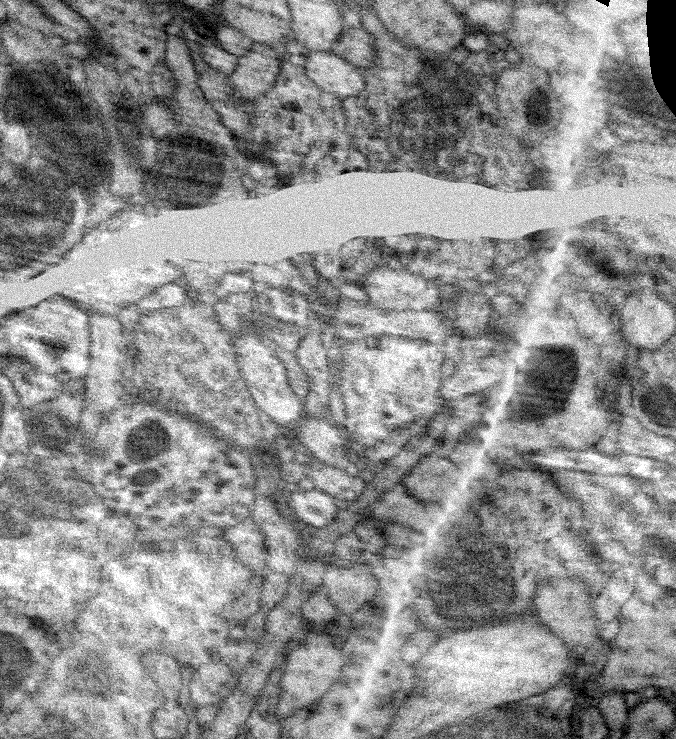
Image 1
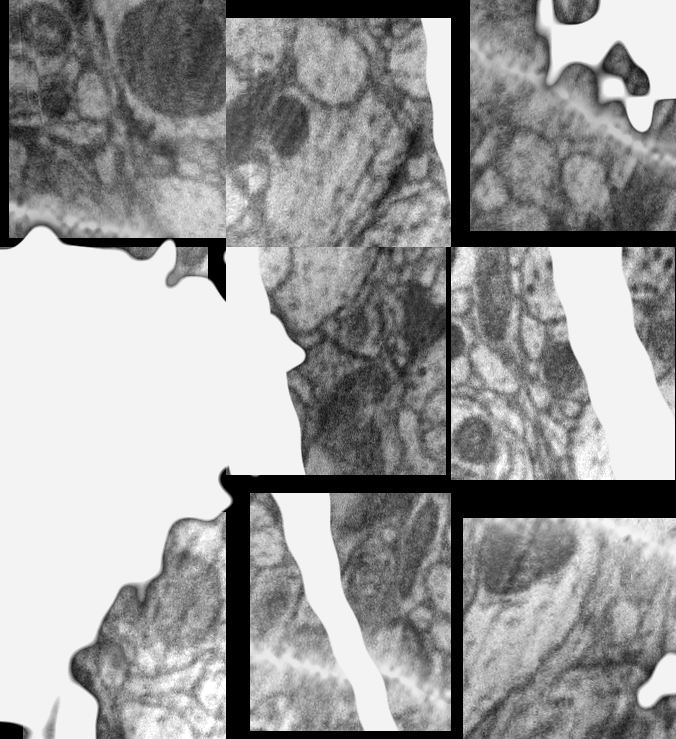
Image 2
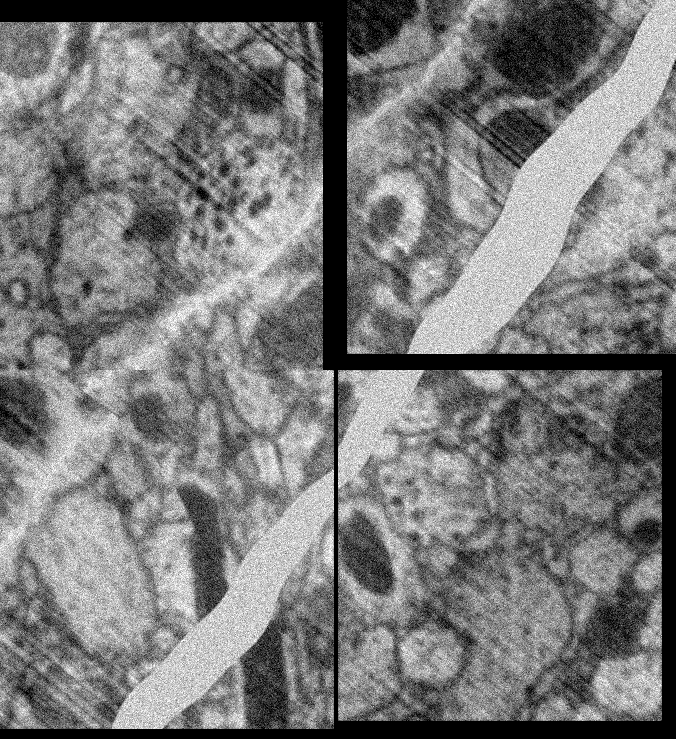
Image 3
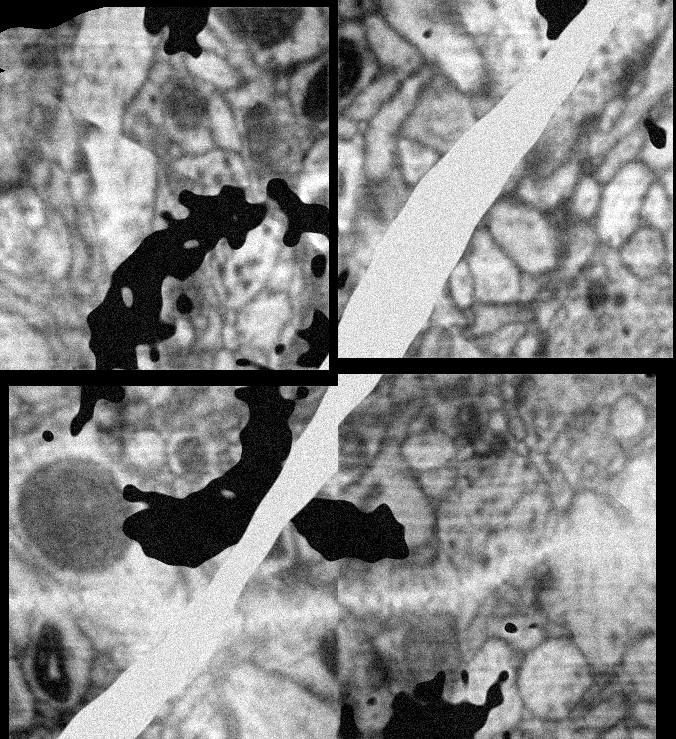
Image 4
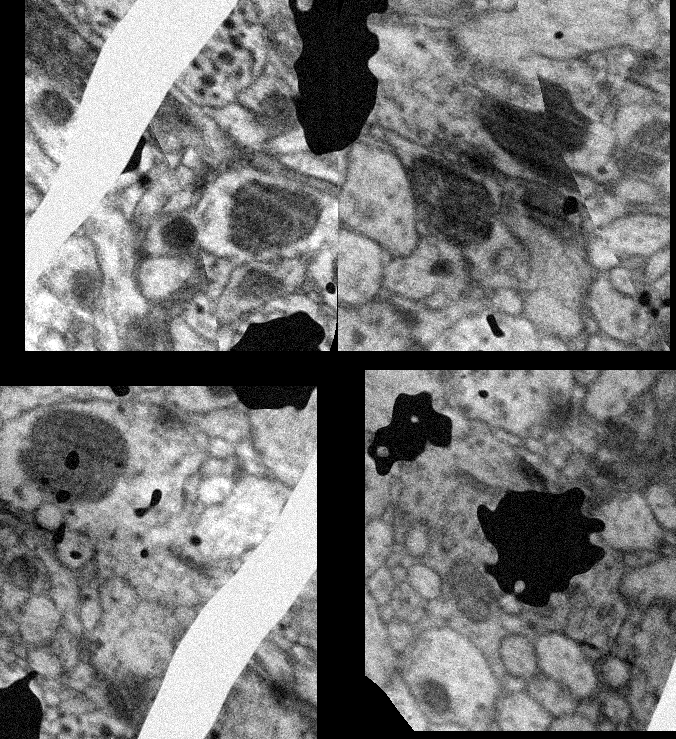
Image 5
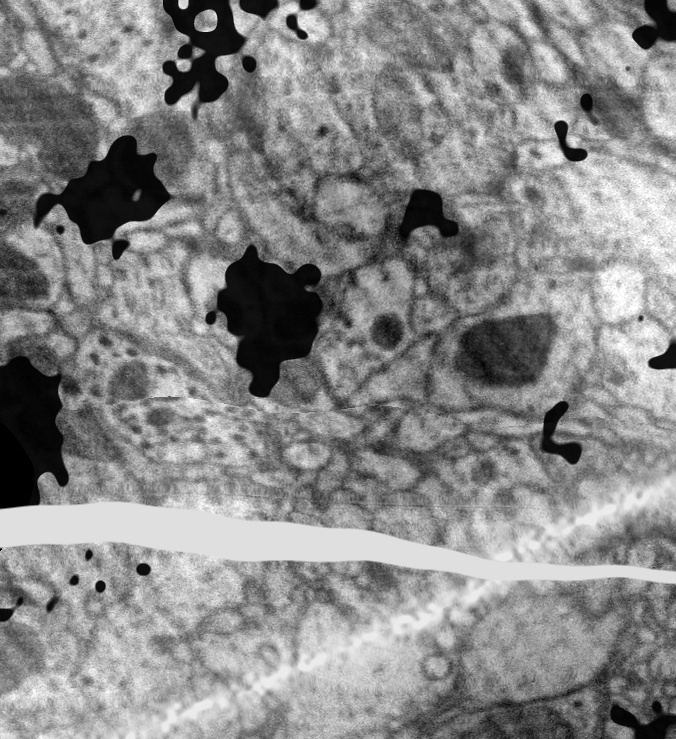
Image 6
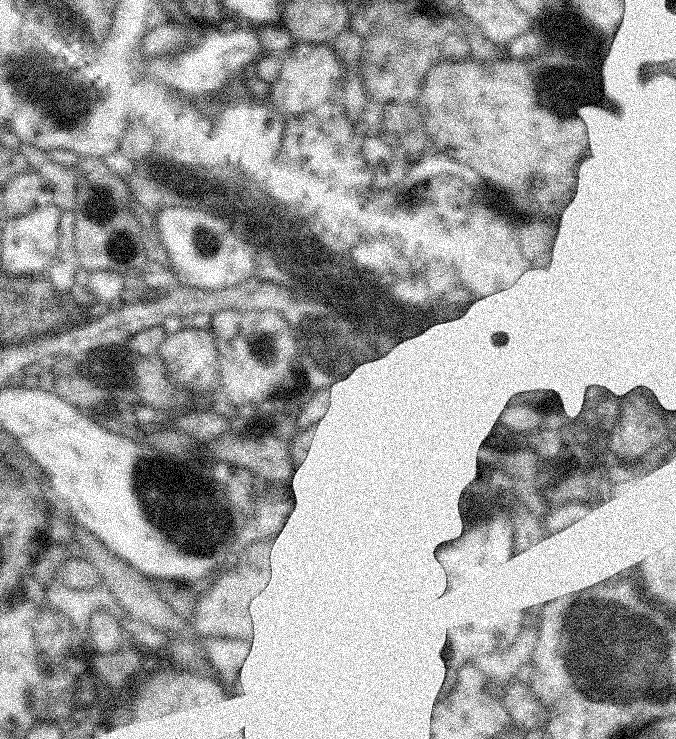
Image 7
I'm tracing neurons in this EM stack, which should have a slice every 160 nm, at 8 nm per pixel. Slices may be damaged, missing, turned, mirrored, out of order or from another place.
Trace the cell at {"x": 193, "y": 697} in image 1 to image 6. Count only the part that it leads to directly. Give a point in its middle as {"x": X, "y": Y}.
{"x": 362, "y": 692}

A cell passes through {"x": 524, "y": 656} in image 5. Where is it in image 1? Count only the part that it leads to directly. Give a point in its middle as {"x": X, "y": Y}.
{"x": 357, "y": 47}

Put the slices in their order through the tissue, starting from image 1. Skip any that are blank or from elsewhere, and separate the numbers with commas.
1, 6, 3, 5, 4, 2, 7

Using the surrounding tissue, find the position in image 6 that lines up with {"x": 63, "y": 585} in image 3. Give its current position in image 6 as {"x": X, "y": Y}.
{"x": 584, "y": 654}

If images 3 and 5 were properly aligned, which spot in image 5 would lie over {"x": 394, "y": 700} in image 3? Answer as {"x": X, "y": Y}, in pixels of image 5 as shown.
{"x": 338, "y": 207}

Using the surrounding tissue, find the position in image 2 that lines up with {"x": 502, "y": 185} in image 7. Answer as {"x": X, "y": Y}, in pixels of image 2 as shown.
{"x": 362, "y": 209}

